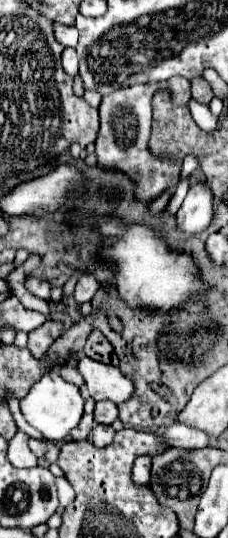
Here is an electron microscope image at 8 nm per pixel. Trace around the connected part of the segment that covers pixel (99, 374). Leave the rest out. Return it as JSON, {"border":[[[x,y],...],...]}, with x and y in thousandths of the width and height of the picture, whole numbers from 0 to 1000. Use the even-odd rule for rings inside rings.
{"border":[[[355,664],[338,686],[364,697],[364,704],[390,719],[390,734],[417,745],[478,742],[522,753],[522,749],[548,749],[575,742],[592,719],[575,712],[575,704],[522,690],[522,682],[443,678],[390,664]]]}

